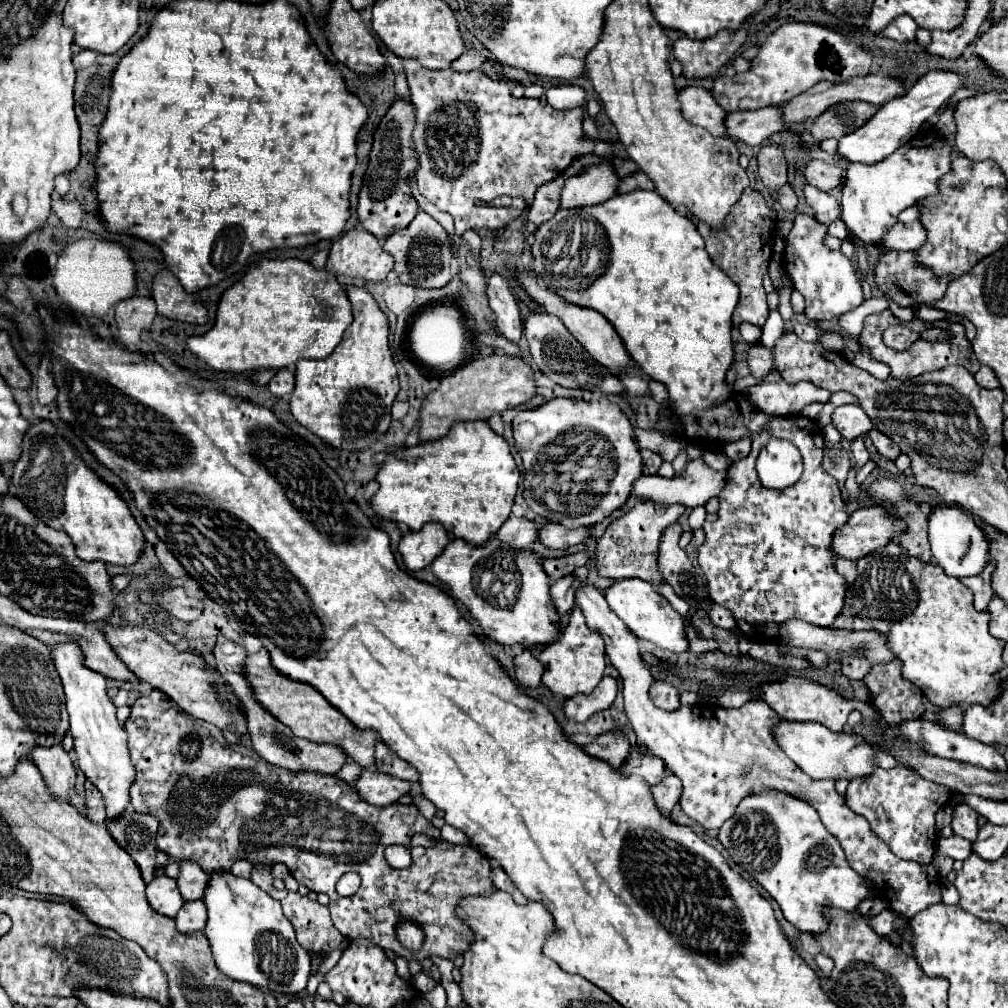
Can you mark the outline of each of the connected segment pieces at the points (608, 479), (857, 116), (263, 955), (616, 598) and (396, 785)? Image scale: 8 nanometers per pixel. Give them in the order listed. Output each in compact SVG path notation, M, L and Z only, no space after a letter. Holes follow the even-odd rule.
M605 396L595 402L553 398L539 408L521 410L513 418L513 438L523 460L527 506L565 528L593 526L619 510L631 494L631 484L643 474L633 426ZM583 468L595 472L583 472Z
M841 102L837 106L827 108L811 124L811 136L815 142L827 140L827 138L839 140L841 136L863 126L875 112L877 112L877 106L867 102Z
M215 870L209 874L203 902L207 906L205 934L223 974L289 996L305 990L311 972L311 956L299 946L293 924L285 918L277 900L247 878Z
M639 578L617 580L605 590L605 600L607 600L609 608L625 622L625 626L637 638L647 640L653 646L675 652L675 654L685 654L689 650L689 640L687 640L683 616L673 610L673 606L653 588L653 584L639 580Z
M363 770L353 786L359 792L359 796L363 796L363 800L367 800L373 806L393 804L409 792L407 780L399 780L377 770Z

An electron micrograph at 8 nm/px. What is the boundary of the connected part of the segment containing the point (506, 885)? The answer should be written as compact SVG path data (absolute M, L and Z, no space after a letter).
M495 866L495 868L491 870L491 880L493 880L493 884L495 884L499 890L509 892L517 904L527 904L527 902L529 902L529 900L519 892L519 888L515 888L513 880L503 872L501 866Z

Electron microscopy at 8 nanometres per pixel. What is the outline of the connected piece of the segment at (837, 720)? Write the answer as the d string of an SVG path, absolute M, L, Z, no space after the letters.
M787 676L783 680L775 680L775 682L765 682L761 684L761 698L783 718L789 722L797 722L797 720L809 720L809 722L819 722L835 732L841 732L847 716L851 714L851 710L855 710L857 702L855 700L847 700L841 694L837 696L835 690L815 682L815 680L807 680L803 676Z

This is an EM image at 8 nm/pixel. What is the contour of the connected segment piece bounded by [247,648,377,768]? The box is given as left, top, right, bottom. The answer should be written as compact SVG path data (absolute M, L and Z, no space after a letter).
M265 648L257 654L247 656L247 676L251 680L255 698L275 718L279 718L283 724L293 728L295 736L307 738L307 740L317 742L317 744L333 744L333 746L341 748L349 758L353 758L363 768L373 768L375 766L377 732L355 728L335 706L327 704L327 698L323 698L321 692L315 690L311 684L291 680L291 678L279 674L277 668L271 664L271 656Z

